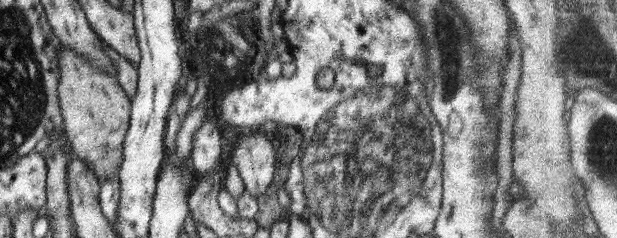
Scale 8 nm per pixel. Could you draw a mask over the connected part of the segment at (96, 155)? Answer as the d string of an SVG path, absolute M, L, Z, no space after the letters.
M62 45L62 49L58 50L57 53L58 58L60 58L58 59L60 79L57 90L63 117L62 127L67 133L73 153L80 159L86 160L90 173L102 183L116 174L119 165L122 163L123 141L129 128L131 114L131 99L116 78L110 77L106 71L98 71L96 67L92 67L86 59L78 57L74 50L64 49L64 45Z

